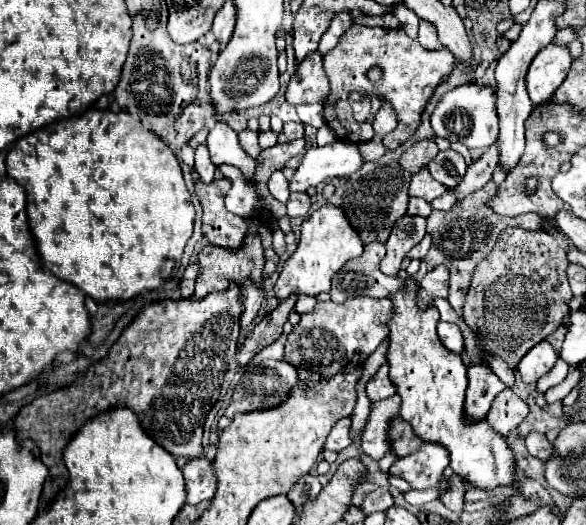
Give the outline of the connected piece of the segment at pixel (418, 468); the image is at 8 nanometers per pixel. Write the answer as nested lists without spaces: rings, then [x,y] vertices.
[[[424,443],[416,453],[398,459],[390,467],[390,475],[402,477],[410,483],[412,489],[428,489],[440,481],[448,465],[450,455],[446,455],[446,447],[438,447],[436,443]]]

